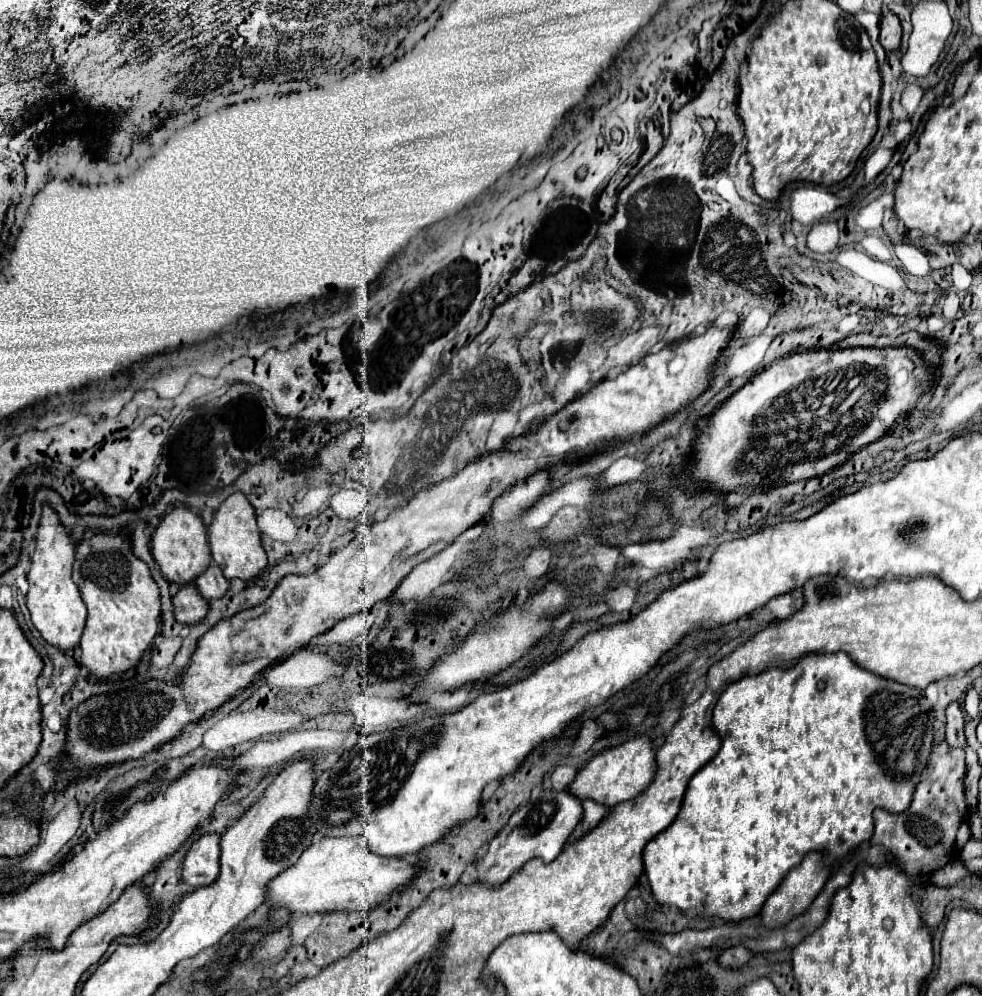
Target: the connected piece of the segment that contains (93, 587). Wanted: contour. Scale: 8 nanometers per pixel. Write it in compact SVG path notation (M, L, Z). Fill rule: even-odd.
M94 534L76 548L74 582L88 608L80 640L82 664L96 680L106 680L134 668L152 646L160 624L160 592L146 562L132 554L132 546L124 538ZM98 582L108 582L108 588Z

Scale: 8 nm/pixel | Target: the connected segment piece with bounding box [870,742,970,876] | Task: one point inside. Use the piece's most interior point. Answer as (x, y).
(932, 832)

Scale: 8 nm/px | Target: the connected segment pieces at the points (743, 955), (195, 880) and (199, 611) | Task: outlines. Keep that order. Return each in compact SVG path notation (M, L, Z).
M734 946L734 948L728 948L724 954L720 954L718 962L726 968L732 968L732 966L742 968L742 966L748 966L752 958L754 958L754 954L750 950L746 950L744 946Z
M202 834L184 858L182 880L194 888L208 886L218 878L220 834Z
M194 584L182 586L172 602L174 602L174 618L180 624L194 626L202 622L202 618L206 618L208 614L208 602L200 596Z

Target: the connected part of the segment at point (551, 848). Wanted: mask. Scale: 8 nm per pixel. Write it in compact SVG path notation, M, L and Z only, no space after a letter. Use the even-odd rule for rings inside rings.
M544 790L538 800L522 804L510 818L510 822L492 838L488 844L488 852L476 860L478 882L488 886L498 886L506 882L514 872L518 872L528 860L542 858L544 862L552 862L560 850L564 848L568 836L580 824L584 814L582 802L564 790Z

